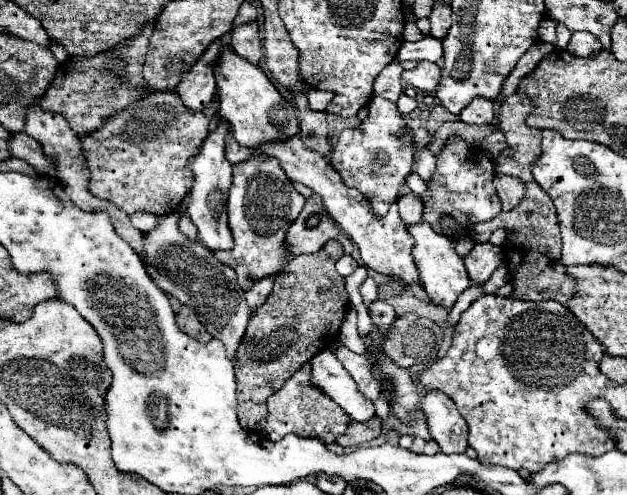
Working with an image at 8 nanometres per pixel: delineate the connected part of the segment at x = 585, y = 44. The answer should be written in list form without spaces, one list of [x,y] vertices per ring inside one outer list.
[[[573,33],[567,51],[577,57],[591,57],[591,55],[601,53],[603,49],[601,49],[601,43],[597,41],[597,37],[593,37],[589,33]]]

